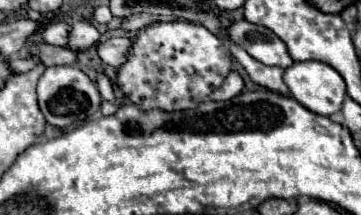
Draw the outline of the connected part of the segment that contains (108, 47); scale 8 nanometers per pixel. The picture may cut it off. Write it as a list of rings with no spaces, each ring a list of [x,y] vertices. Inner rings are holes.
[[[111,37],[111,39],[103,41],[103,43],[99,43],[97,51],[99,51],[99,57],[107,65],[121,67],[129,57],[129,49],[131,47],[133,47],[133,43],[131,43],[129,37]]]

